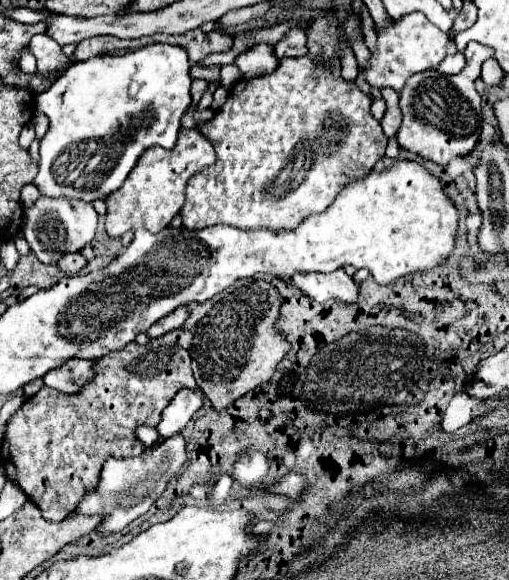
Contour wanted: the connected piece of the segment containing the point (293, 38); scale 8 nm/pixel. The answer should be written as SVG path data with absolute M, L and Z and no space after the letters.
M300 26L290 28L284 38L274 46L274 56L284 58L284 56L304 56L306 54L306 34Z

